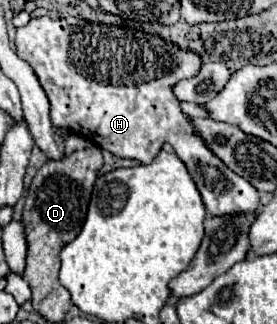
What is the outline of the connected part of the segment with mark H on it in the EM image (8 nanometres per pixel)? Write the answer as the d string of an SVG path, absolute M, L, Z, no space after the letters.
M78 16L66 18L32 18L26 26L16 32L16 54L26 60L36 72L40 86L44 88L50 100L50 118L58 128L68 128L86 140L98 144L102 150L112 152L120 158L132 158L140 164L150 164L164 142L170 142L178 154L178 158L186 164L196 188L204 200L208 214L224 216L236 212L256 212L260 208L258 192L252 184L248 184L242 176L232 172L214 152L196 136L196 128L192 128L190 116L186 116L180 108L178 98L174 96L174 86L180 80L194 78L202 68L200 54L192 50L184 50L170 40L164 40L156 34L148 34L144 30L130 30L124 26L112 24L94 24Z

